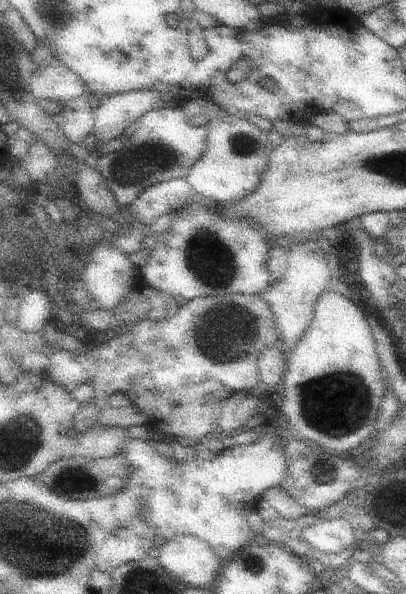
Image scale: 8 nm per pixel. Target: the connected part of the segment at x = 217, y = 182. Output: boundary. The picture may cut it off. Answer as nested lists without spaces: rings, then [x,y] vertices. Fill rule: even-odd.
[[[189,99],[181,105],[188,117],[207,115],[207,149],[187,175],[187,183],[194,192],[227,205],[251,196],[261,185],[274,151],[267,132],[244,118],[232,117],[214,101]]]

